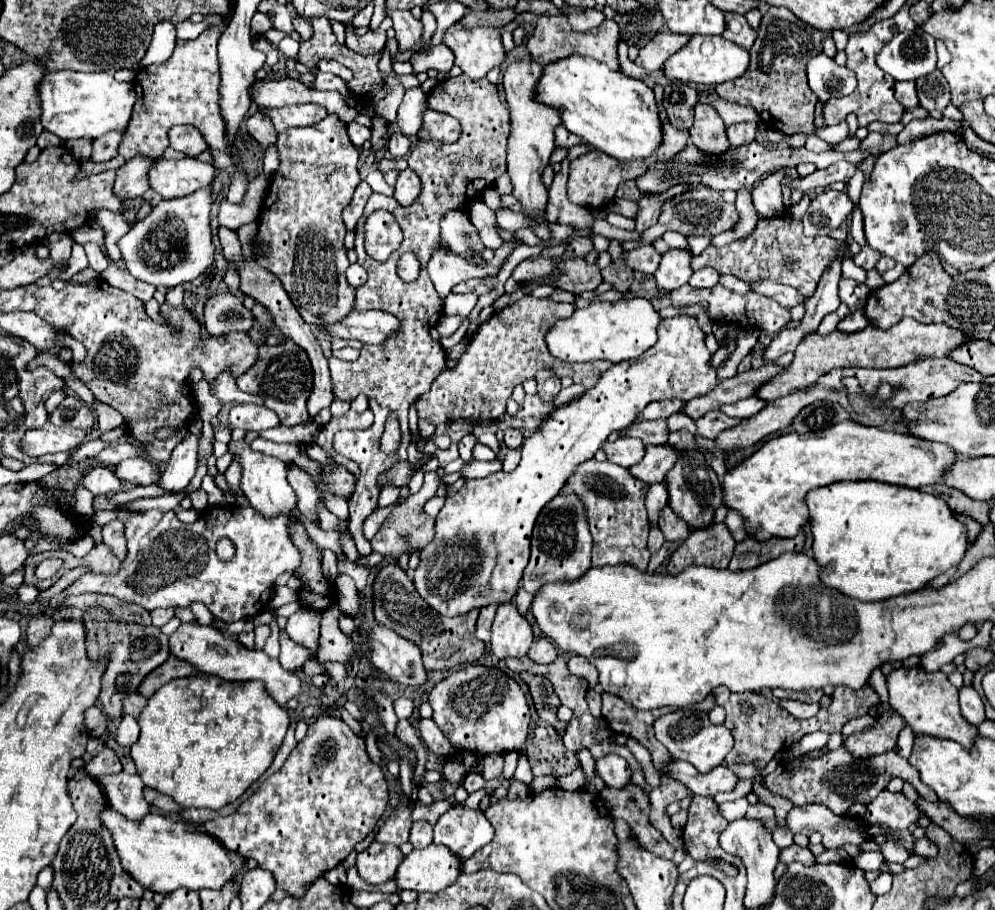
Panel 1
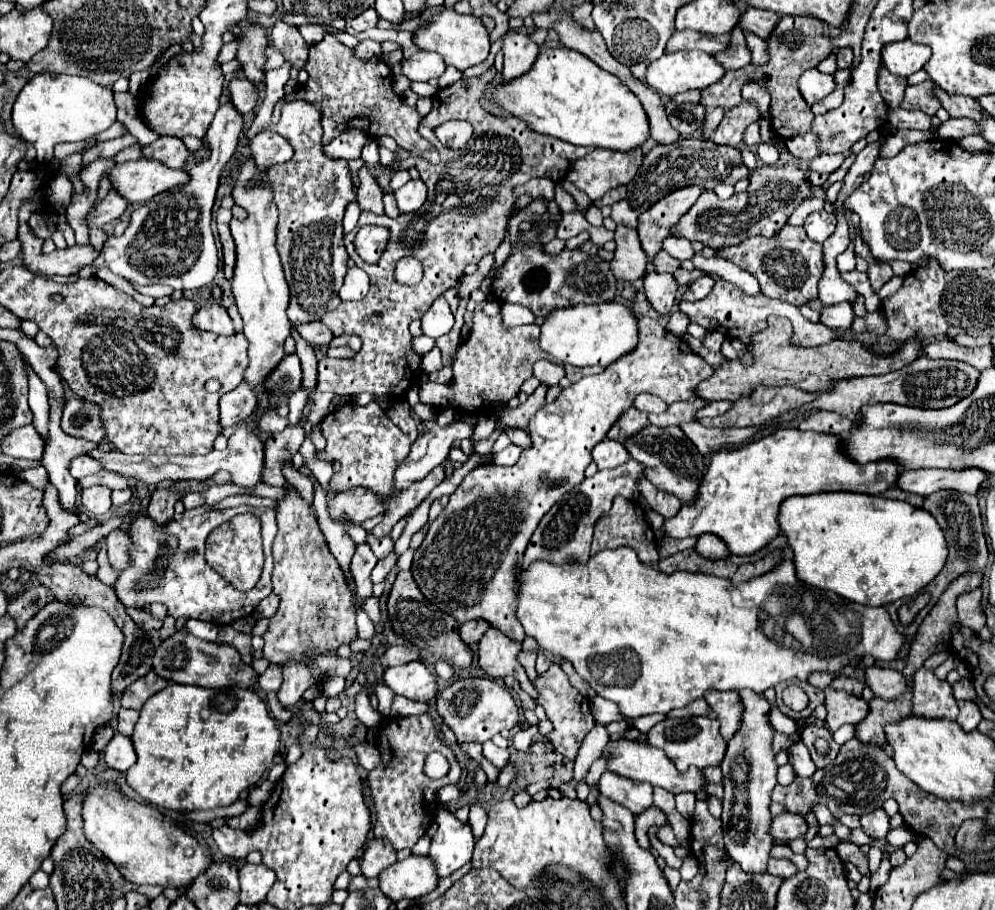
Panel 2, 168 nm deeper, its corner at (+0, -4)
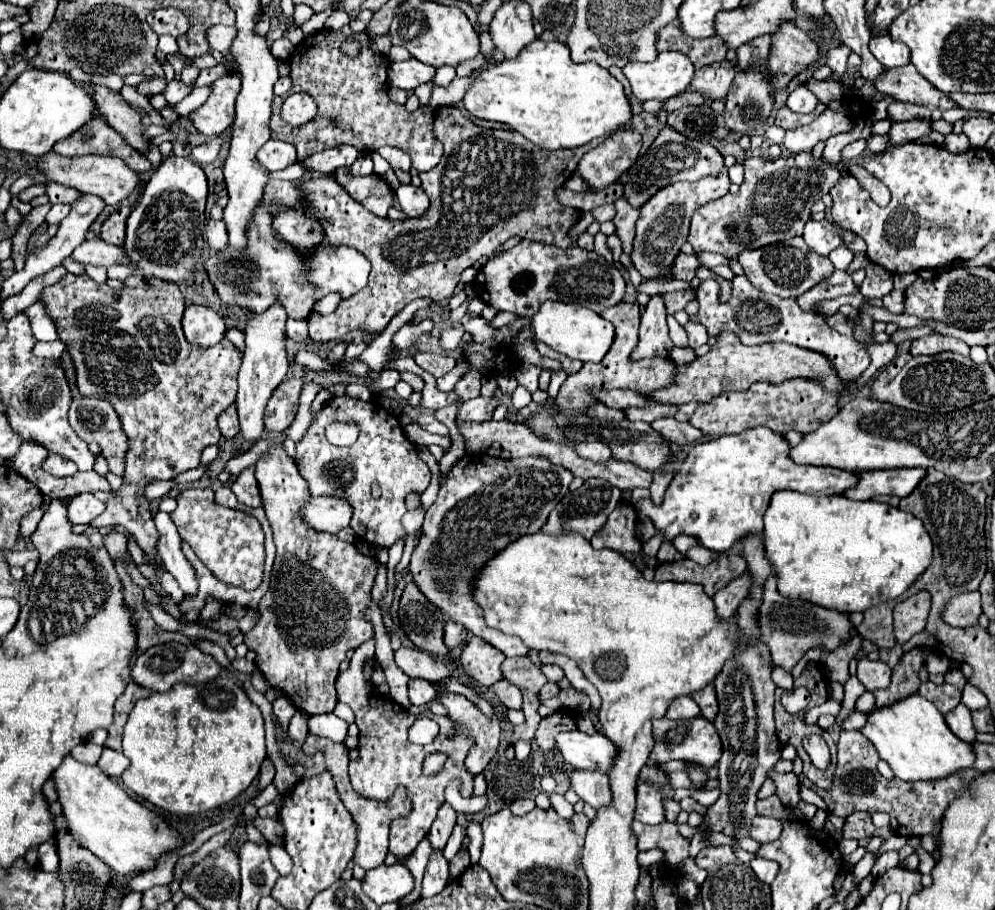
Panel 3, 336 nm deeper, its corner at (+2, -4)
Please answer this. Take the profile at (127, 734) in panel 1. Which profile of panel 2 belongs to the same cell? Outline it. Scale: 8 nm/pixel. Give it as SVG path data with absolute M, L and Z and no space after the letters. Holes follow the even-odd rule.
M116 732L104 750L104 758L106 758L106 764L114 770L122 770L122 772L128 770L136 762L136 750L132 746L132 740Z

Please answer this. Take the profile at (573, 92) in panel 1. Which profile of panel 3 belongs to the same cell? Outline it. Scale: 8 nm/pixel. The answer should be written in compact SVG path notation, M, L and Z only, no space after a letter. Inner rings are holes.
M536 38L528 46L520 50L516 58L506 58L496 66L482 68L478 78L464 94L464 110L476 118L508 124L512 130L520 132L532 144L544 150L560 150L560 148L578 148L598 136L614 134L616 128L624 128L630 124L632 110L630 102L624 94L622 84L610 76L608 70L598 66L596 62L576 64L570 58L570 50L562 42L544 42Z

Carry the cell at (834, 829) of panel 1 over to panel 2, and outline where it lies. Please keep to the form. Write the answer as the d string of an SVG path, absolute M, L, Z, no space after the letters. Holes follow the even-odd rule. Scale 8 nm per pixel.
M784 812L778 818L772 818L770 834L774 834L774 838L780 842L790 842L796 838L802 838L806 832L808 832L808 822L800 814Z

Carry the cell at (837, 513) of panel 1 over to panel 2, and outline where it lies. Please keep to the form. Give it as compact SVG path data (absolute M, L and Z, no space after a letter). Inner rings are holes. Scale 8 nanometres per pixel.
M820 492L814 496L790 496L780 508L780 528L794 550L798 578L814 588L836 592L838 596L864 606L884 606L898 598L910 598L932 582L946 564L948 546L934 516L902 500L856 492Z

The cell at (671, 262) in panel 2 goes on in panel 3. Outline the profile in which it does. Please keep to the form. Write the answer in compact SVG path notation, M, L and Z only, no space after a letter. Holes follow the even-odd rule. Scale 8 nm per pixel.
M678 254L674 266L672 266L672 276L680 278L680 280L692 280L696 276L696 270L700 268L700 260L696 254L688 256L688 254Z

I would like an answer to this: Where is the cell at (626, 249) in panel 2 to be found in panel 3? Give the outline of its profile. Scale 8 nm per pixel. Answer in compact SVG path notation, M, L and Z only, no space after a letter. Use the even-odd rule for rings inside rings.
M622 196L614 202L616 206L616 218L614 218L614 224L616 224L616 234L618 238L622 240L622 246L624 246L624 252L630 254L630 248L632 248L632 240L634 240L634 224L638 220L638 208L630 206L630 202Z

